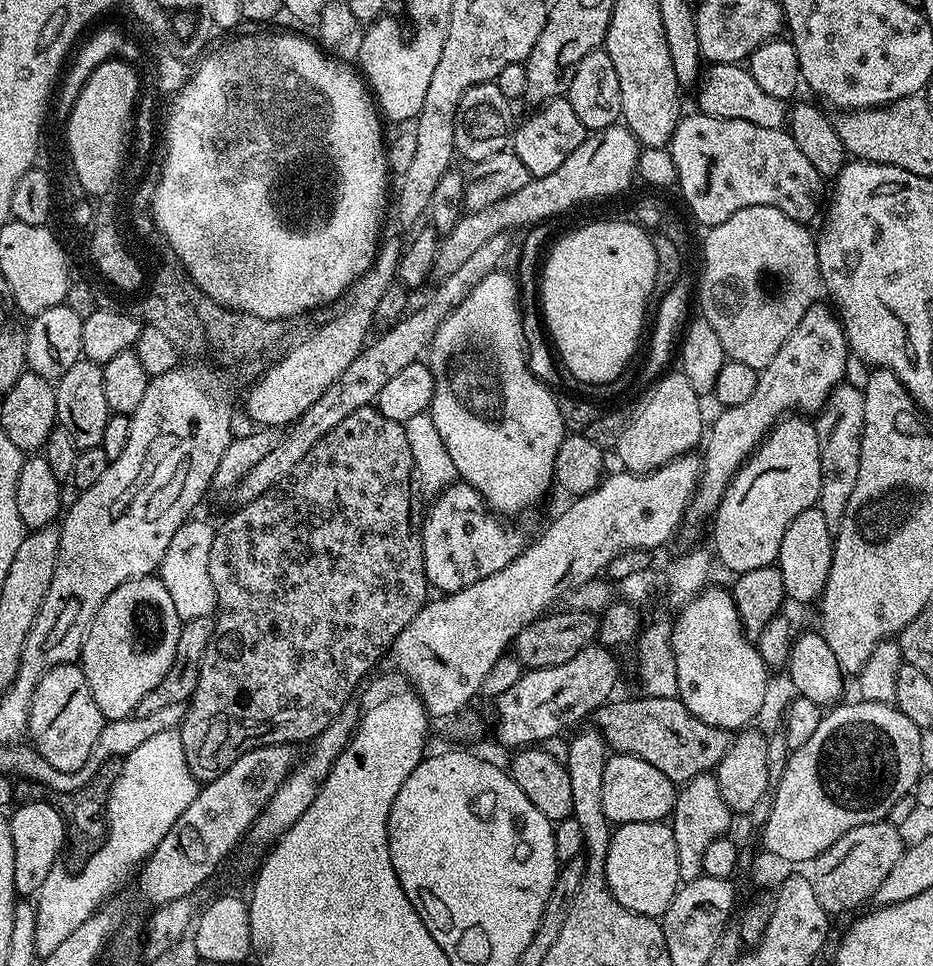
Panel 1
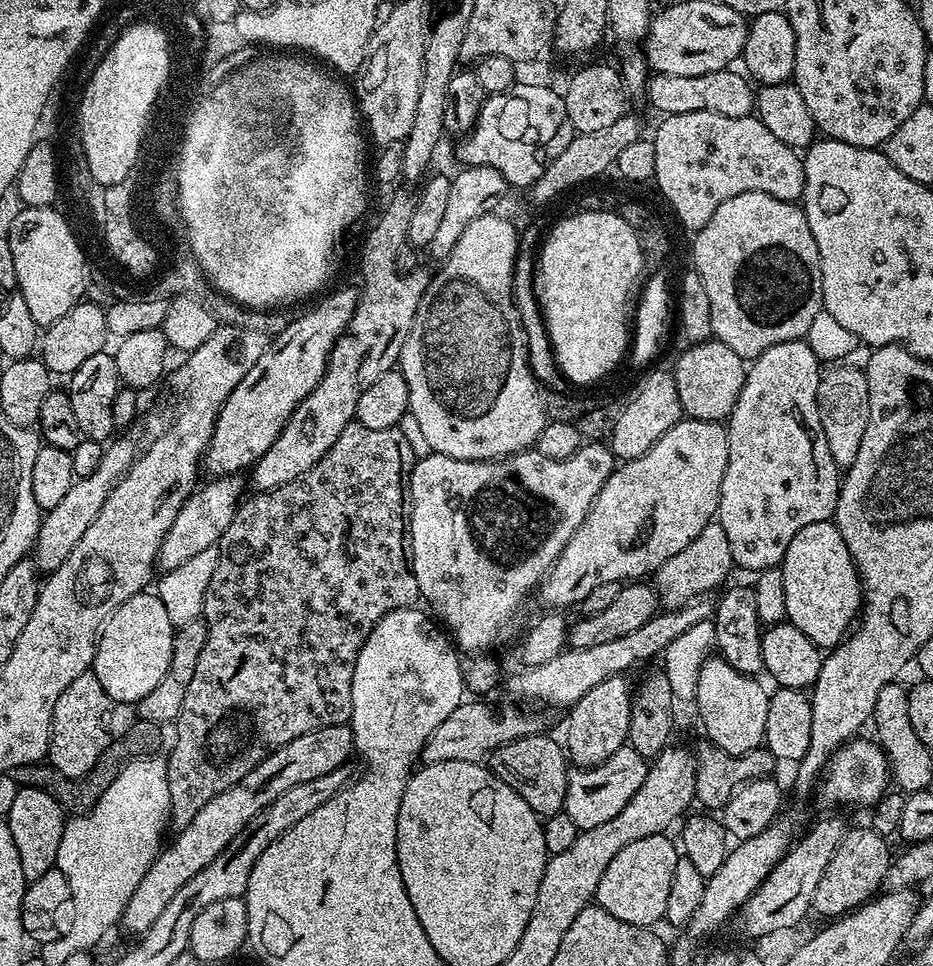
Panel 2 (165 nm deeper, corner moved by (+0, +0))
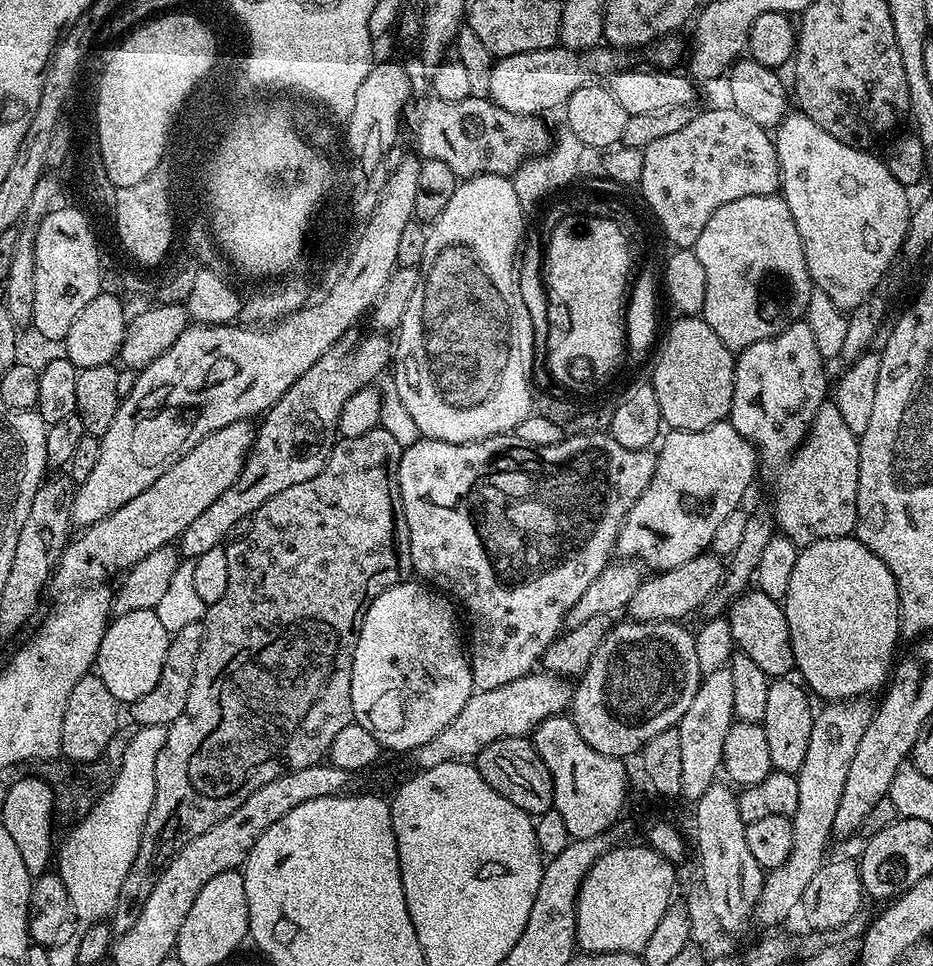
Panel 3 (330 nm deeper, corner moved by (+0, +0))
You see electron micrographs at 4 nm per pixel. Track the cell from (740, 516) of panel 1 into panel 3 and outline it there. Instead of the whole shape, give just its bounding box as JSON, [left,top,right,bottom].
[730,322,860,542]

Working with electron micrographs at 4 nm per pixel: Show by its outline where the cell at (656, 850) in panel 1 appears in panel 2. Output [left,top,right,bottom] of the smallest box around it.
[594,834,678,928]

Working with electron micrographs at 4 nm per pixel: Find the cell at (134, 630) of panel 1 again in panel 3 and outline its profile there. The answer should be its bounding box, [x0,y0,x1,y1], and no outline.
[95,608,169,706]

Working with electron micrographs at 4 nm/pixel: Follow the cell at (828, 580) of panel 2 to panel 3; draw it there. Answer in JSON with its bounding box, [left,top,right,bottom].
[782,535,902,702]

